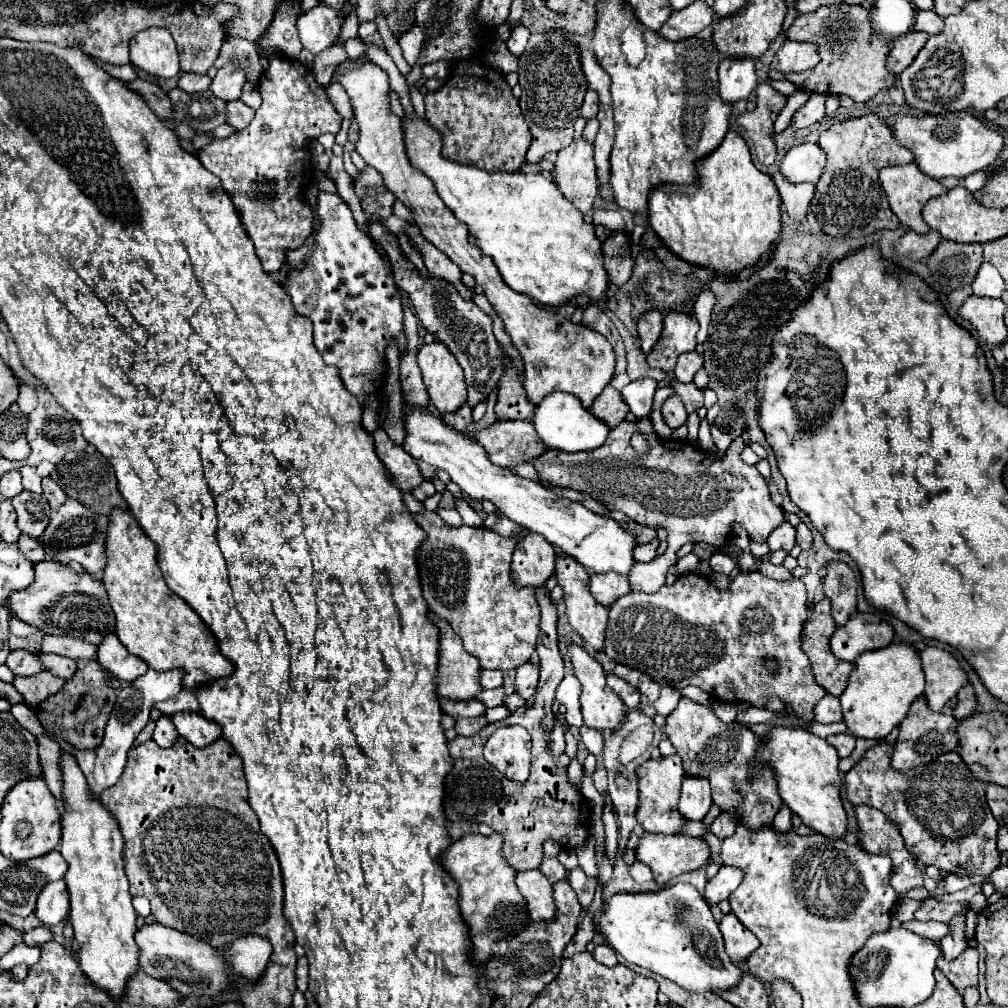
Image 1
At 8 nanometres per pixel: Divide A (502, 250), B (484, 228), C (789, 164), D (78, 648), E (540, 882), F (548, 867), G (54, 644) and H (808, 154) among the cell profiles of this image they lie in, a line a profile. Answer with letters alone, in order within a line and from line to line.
A B
C H
D G
E
F

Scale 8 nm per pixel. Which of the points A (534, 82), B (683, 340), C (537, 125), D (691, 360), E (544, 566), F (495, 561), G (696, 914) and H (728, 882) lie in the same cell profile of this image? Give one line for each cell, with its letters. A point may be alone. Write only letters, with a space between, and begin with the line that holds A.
A C
B
D
E
F
G
H

